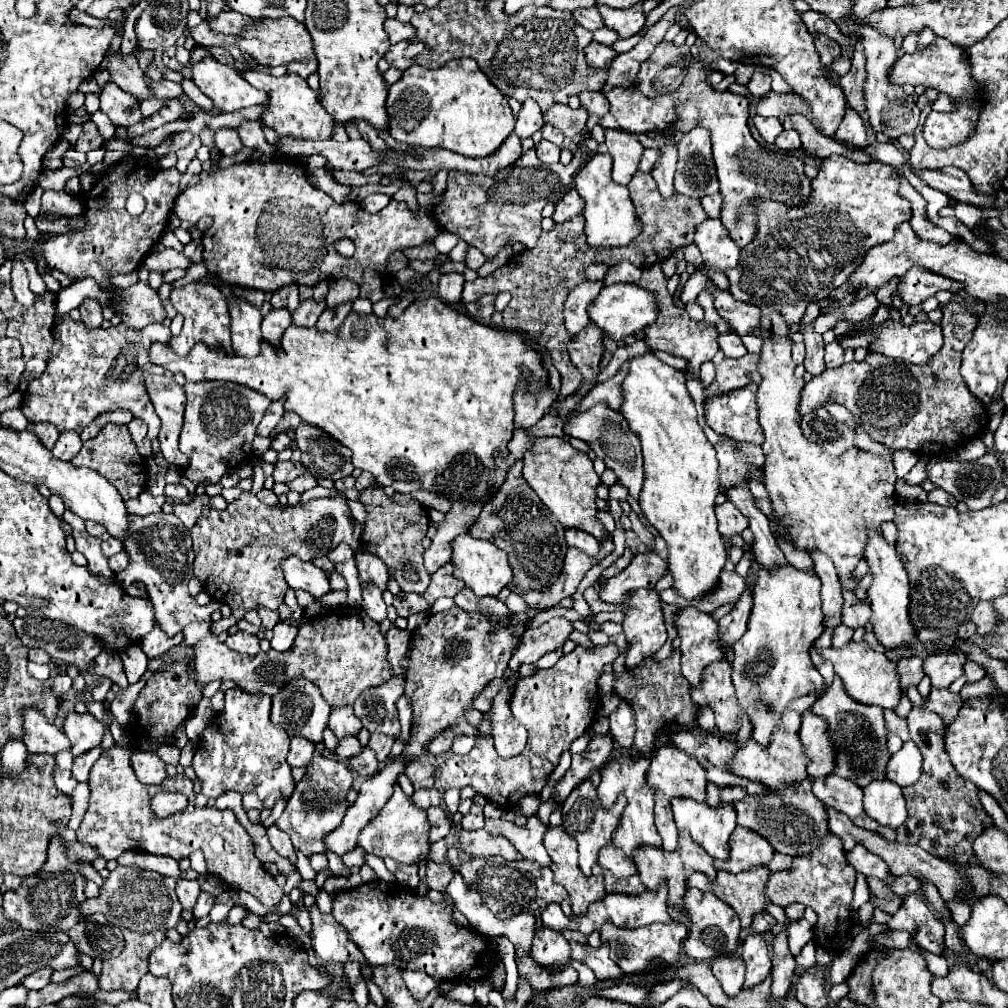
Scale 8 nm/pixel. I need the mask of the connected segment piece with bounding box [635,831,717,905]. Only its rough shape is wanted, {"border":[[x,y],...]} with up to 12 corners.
{"border":[[679,831],[679,849],[635,851],[647,889],[665,881],[669,899],[683,903],[685,881],[695,871],[709,881],[713,857]]}

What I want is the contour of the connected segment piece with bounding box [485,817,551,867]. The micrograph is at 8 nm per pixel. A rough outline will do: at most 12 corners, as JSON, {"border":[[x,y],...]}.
{"border":[[537,817],[524,827],[485,819],[485,831],[507,837],[525,859],[551,863],[543,847],[547,827]]}

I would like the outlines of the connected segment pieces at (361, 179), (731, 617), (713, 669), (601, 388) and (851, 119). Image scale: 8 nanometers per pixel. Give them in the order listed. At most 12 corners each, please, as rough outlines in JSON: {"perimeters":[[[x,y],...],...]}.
{"perimeters":[[[337,171],[331,175],[337,183],[359,187],[379,183],[379,173],[363,175],[355,171]],[[751,587],[719,619],[719,641],[729,649],[745,633]],[[729,661],[707,665],[691,689],[697,705],[715,713],[721,735],[737,733]],[[629,361],[615,377],[595,385],[591,397],[601,397],[611,409],[621,411],[621,383],[627,377]],[[847,109],[835,137],[845,147],[867,147],[857,111]]]}

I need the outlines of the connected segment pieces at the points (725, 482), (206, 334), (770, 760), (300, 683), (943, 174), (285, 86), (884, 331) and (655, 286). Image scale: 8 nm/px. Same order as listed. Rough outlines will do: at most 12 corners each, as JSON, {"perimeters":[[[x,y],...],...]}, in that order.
{"perimeters":[[[719,441],[720,492],[744,479],[743,467],[761,467],[763,449]],[[215,285],[173,289],[185,323],[169,345],[185,357],[195,343],[233,355],[229,309]],[[783,713],[771,745],[737,745],[731,773],[779,789],[807,777],[801,715]],[[303,677],[271,701],[271,721],[321,743],[331,707]],[[957,169],[915,171],[933,189],[957,201],[979,205],[989,195],[973,195],[969,177]],[[299,75],[241,77],[269,97],[261,125],[279,137],[331,139],[333,117]],[[891,309],[891,321],[871,331],[869,351],[913,365],[943,345],[941,325],[907,327]],[[661,265],[637,285],[655,291],[659,317],[645,329],[651,351],[701,363],[719,351],[717,329],[673,305]]]}

